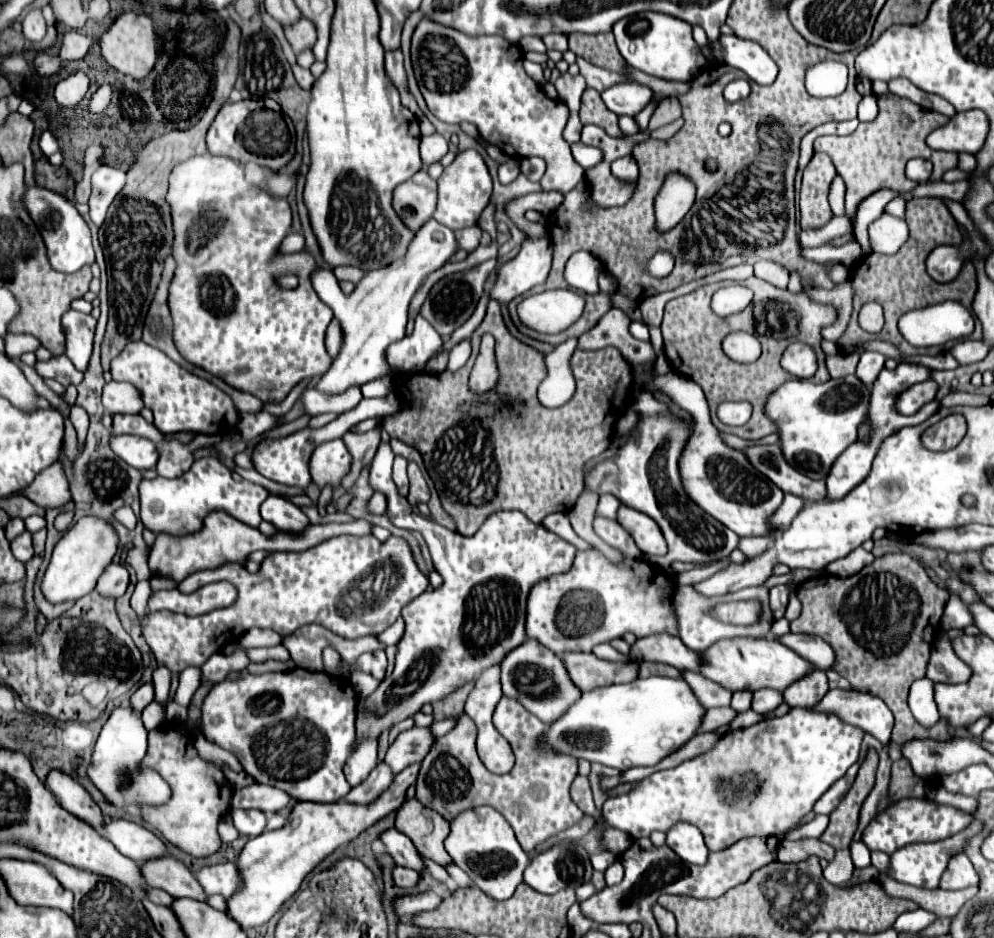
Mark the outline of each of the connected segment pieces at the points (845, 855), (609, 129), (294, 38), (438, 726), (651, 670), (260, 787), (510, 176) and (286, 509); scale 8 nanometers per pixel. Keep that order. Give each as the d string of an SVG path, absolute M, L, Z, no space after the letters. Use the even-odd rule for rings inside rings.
M838 850L836 858L824 870L824 878L830 884L844 884L852 878L852 874L854 874L854 864L850 858L850 850Z
M586 88L582 95L579 117L583 125L600 126L612 137L625 136L618 126L619 117L606 107L599 92L592 88Z
M300 18L300 22L296 26L284 28L284 32L286 32L286 38L290 40L290 44L292 44L292 48L294 48L296 54L300 50L304 50L304 48L314 46L314 42L316 42L316 28L306 18Z
M452 716L452 718L444 718L444 720L440 720L440 722L434 722L434 724L432 724L434 736L444 736L444 734L448 734L448 732L452 730L452 726L456 726L456 718L458 718L458 716Z
M642 662L640 664L640 676L670 676L670 678L680 678L680 672L674 666L668 666L668 664Z
M254 782L254 784L246 786L244 790L236 790L230 806L244 808L244 810L256 808L256 810L262 810L266 814L272 814L272 812L284 810L288 806L288 802L290 802L290 798L282 790Z
M510 158L506 164L500 164L500 168L498 168L500 184L510 184L518 174L520 174L520 168L518 168L514 158Z
M268 496L262 506L260 506L262 518L270 524L274 524L274 528L278 532L288 532L288 534L302 534L308 526L310 520L306 518L306 514L294 506L292 502L280 498L280 496Z

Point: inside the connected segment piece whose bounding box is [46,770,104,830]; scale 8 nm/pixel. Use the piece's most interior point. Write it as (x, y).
(72, 797)

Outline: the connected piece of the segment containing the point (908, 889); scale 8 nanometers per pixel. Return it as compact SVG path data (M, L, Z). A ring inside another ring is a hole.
M872 852L872 866L876 866L880 870L880 884L884 886L884 890L890 896L912 900L922 910L928 910L928 912L932 912L936 916L948 916L948 918L956 916L958 910L962 908L962 904L968 902L978 892L978 886L968 886L968 888L962 888L962 890L942 890L942 888L920 890L916 886L894 882L894 880L890 880L886 876L888 860L890 860L888 854Z

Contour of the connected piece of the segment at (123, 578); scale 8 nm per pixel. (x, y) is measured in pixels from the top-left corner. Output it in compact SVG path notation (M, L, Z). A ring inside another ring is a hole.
M110 564L96 582L96 592L106 598L118 598L128 588L128 570L120 564Z

